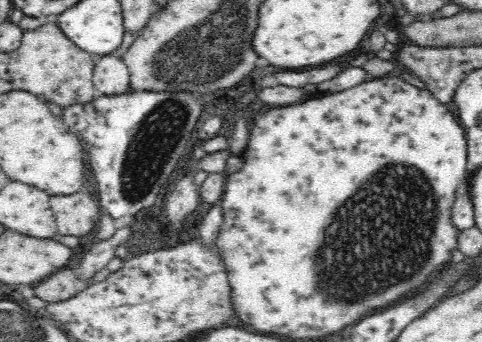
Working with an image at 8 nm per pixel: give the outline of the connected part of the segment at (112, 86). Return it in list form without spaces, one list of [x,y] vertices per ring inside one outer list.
[[[118,54],[96,57],[93,71],[93,86],[100,95],[125,94],[130,92],[129,70]]]

